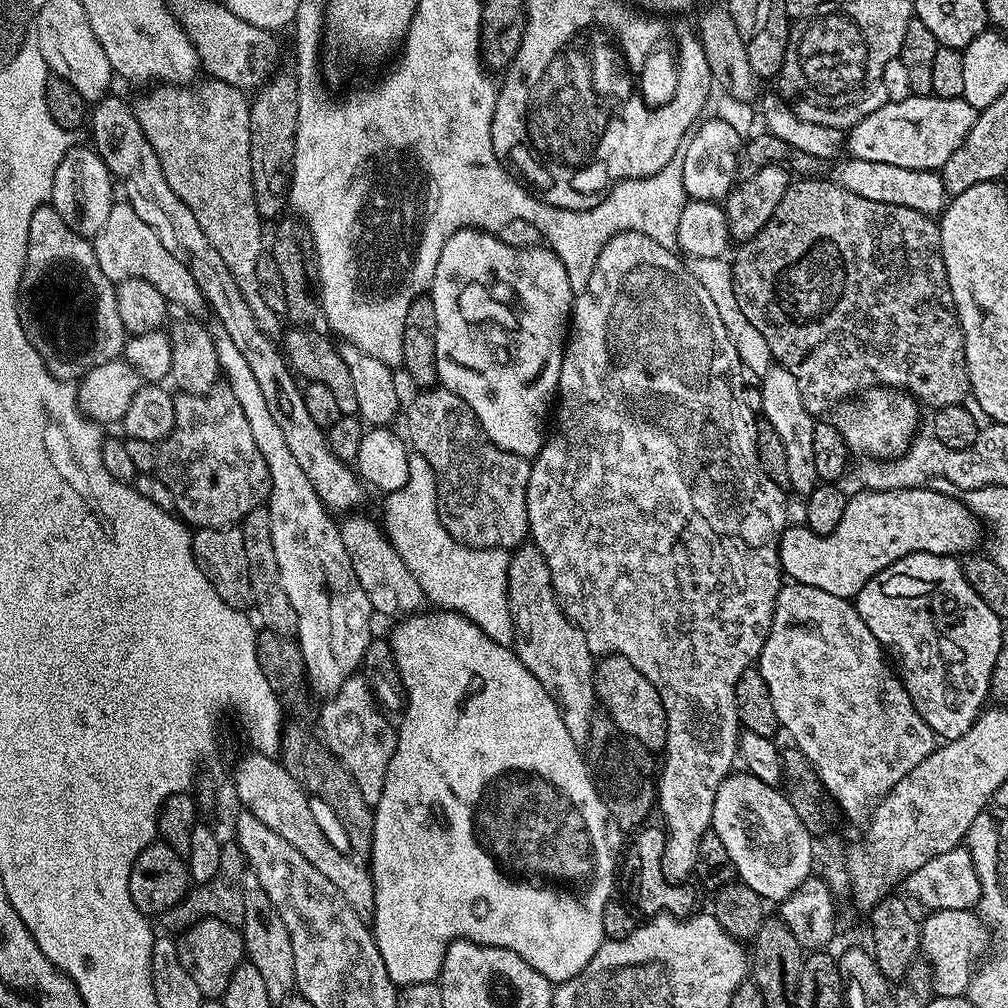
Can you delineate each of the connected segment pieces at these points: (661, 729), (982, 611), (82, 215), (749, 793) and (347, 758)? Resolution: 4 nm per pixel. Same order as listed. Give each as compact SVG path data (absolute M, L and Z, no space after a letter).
M618 655L601 656L594 664L594 686L596 698L601 709L605 708L607 719L613 720L619 728L626 728L633 735L638 735L640 740L651 745L652 748L665 747L668 741L668 723L666 722L666 710L662 706L662 698L658 690L630 662L630 658L622 658Z
M929 552L910 554L871 576L854 597L854 603L862 622L870 626L870 634L874 634L881 648L894 661L906 694L910 694L910 702L914 702L918 714L922 714L926 726L944 742L964 736L986 707L992 691L994 662L998 662L998 650L1006 628L994 610L974 594L974 586L966 582L960 560Z
M73 146L64 155L62 162L58 162L50 203L58 210L58 214L62 214L62 222L66 222L70 230L74 230L79 236L94 238L102 230L102 226L106 226L106 214L110 214L114 203L114 197L112 197L114 177L102 162L95 147L87 147Z
M747 770L733 771L724 779L722 786L718 786L711 831L722 838L722 846L726 846L726 854L730 854L730 862L734 862L736 867L739 883L750 886L750 890L754 890L754 894L761 896L765 902L784 901L813 875L812 836L808 827L777 785L762 782L759 776L752 776Z
M353 678L331 693L318 712L319 735L325 746L335 754L336 761L358 782L358 790L366 802L375 806L382 798L382 786L386 782L386 770L390 770L390 758L394 758L397 729L380 711L376 695L363 679Z

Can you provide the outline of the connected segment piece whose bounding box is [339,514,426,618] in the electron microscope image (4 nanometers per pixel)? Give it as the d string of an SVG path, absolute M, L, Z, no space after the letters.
M348 514L339 521L342 546L346 546L346 554L350 554L350 562L354 566L354 574L358 574L358 582L362 582L362 590L366 590L366 598L370 598L373 613L384 616L403 618L419 613L425 607L424 591L418 586L418 578L410 574L406 562L394 550L381 525L376 524L368 516Z

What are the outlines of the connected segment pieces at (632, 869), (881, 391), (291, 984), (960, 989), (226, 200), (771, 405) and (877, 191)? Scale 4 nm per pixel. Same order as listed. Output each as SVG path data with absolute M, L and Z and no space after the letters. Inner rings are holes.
M644 826L635 833L636 836L629 842L628 848L623 849L622 863L618 868L618 880L624 884L624 892L629 896L627 899L641 913L648 912L649 917L659 916L675 916L677 918L687 918L693 915L696 904L696 892L691 888L691 883L673 884L671 880L666 878L666 874L662 874L662 858L664 857L664 842L666 832L663 827L648 828Z
M870 388L859 398L839 409L838 427L853 453L864 452L865 457L895 460L911 446L918 435L921 405L915 396L895 388Z
M251 874L245 875L244 878L244 901L246 914L242 935L247 963L258 966L258 974L262 974L266 994L270 994L270 1002L273 1006L283 1005L284 1001L293 995L296 986L294 946L290 946L290 934L286 930L286 922L282 922L282 914L274 910L258 878Z
M972 910L929 911L925 916L928 917L923 917L920 926L920 952L932 968L932 991L946 998L963 996L972 982L974 965L985 955L983 952L990 948L989 925Z
M208 78L204 82L191 86L164 86L161 92L148 92L138 97L134 100L138 126L142 126L146 142L154 146L154 154L162 164L166 182L170 182L170 190L174 190L174 194L178 194L178 198L190 206L190 214L194 214L194 218L198 218L198 226L202 226L202 234L210 238L210 246L218 250L222 262L226 262L230 274L234 274L234 282L238 282L242 298L246 298L254 318L258 318L258 326L262 326L265 334L276 338L282 332L281 317L270 310L266 302L262 302L256 277L258 258L266 252L266 240L264 244L264 228L260 225L263 224L262 217L258 214L250 174L250 100L241 89L224 81Z
M773 366L759 384L763 419L774 426L786 450L786 463L790 473L788 488L796 491L800 498L806 498L816 489L818 483L814 470L814 426L817 421L808 413L806 406L802 406L802 394L798 391L798 382L794 379L794 374L790 374L790 370Z
M851 156L837 161L830 178L833 183L850 190L852 194L887 205L906 206L924 216L937 217L945 208L948 198L944 180L934 170L914 171L912 168L893 166L890 163L866 162Z

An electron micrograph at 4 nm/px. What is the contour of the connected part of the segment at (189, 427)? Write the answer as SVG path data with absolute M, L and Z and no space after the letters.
M217 386L202 396L180 394L174 399L174 418L176 427L164 440L127 441L128 453L137 473L158 478L158 482L170 490L179 519L193 529L239 525L244 516L250 514L250 510L261 507L267 501L272 483L266 458L262 458L262 450L258 450L258 442L254 442L254 434L250 434L250 422L246 422L246 414L242 414L238 398L234 398L227 386Z

